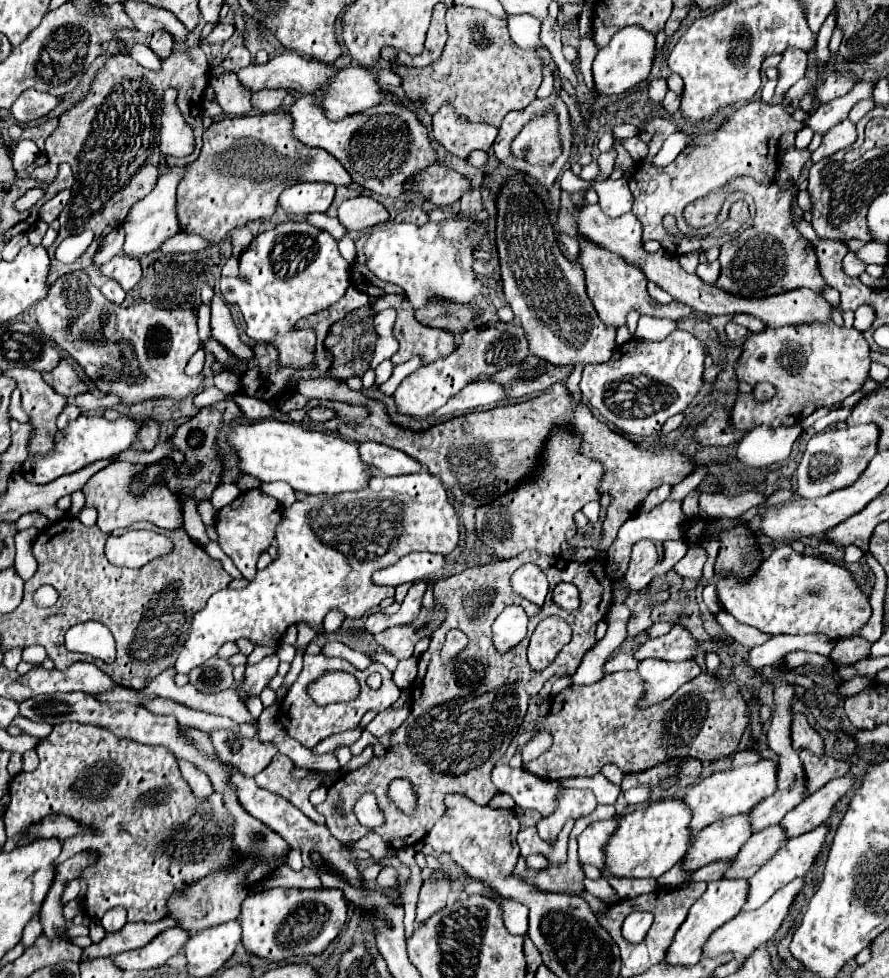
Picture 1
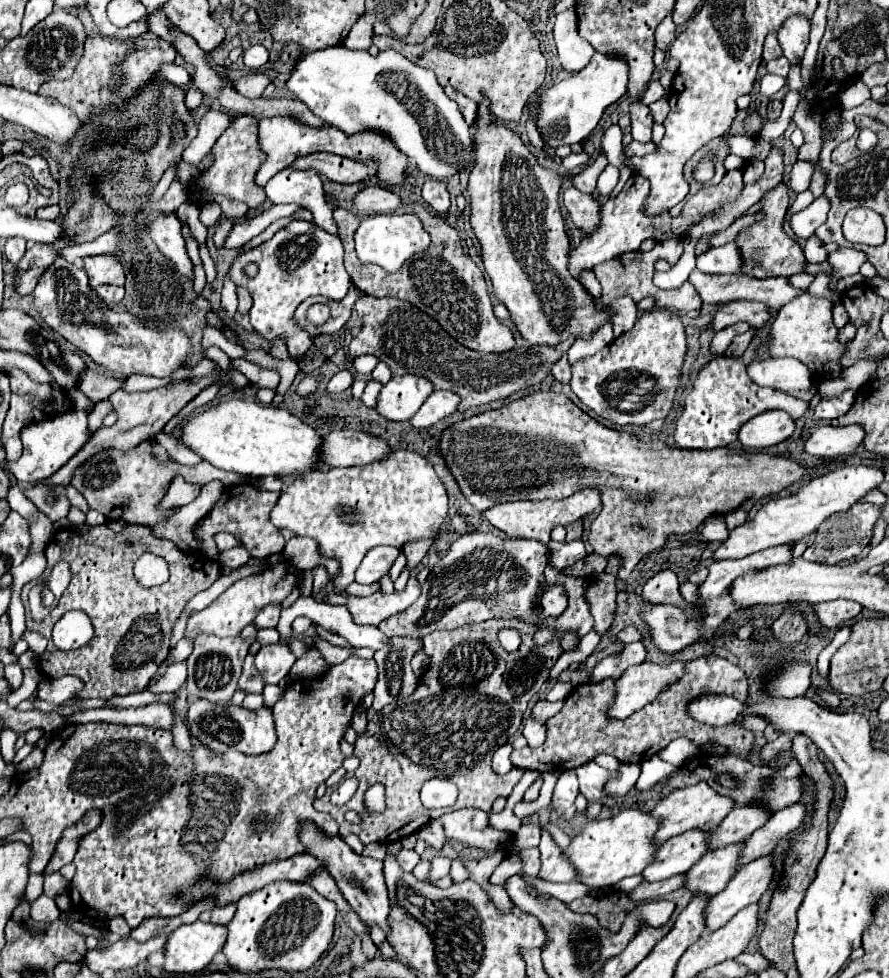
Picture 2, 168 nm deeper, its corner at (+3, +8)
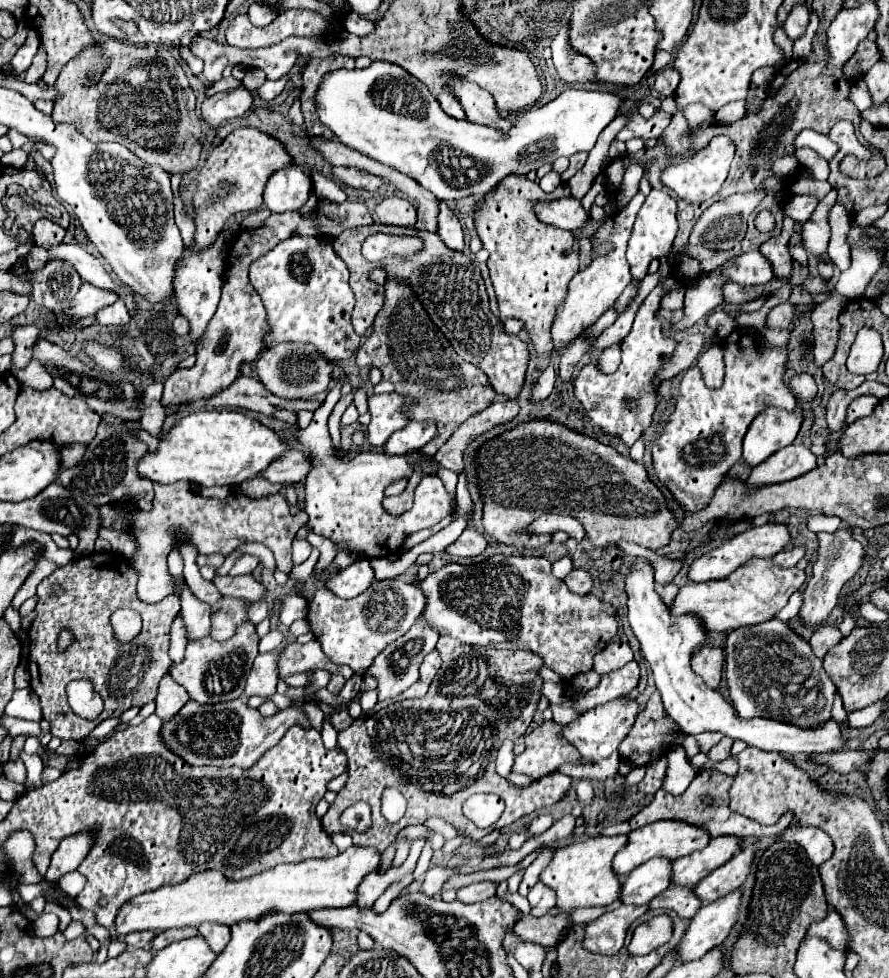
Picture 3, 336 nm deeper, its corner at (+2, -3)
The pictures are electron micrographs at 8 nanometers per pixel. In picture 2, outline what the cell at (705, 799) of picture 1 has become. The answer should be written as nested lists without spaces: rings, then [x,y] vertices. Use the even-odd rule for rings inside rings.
[[[698,782],[694,786],[686,786],[686,788],[676,788],[674,792],[670,792],[666,798],[662,798],[656,808],[652,810],[652,816],[660,818],[662,824],[660,824],[660,830],[656,832],[654,840],[656,844],[662,844],[666,842],[668,838],[672,836],[678,836],[686,830],[692,830],[692,828],[700,828],[700,830],[716,830],[720,820],[724,820],[724,816],[736,806],[734,798],[732,796],[722,796],[718,794],[708,782]]]

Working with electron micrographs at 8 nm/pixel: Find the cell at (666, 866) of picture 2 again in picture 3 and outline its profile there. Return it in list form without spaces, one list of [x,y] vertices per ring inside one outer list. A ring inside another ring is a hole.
[[[651,859],[633,869],[625,879],[621,879],[619,901],[623,905],[647,905],[669,887],[669,867],[671,863],[667,859]]]

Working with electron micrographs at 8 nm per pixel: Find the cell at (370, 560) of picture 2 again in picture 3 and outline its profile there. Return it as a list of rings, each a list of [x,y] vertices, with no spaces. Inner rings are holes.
[[[361,559],[345,569],[331,571],[325,577],[325,587],[341,599],[351,599],[363,593],[371,585],[371,581],[373,581],[373,569],[369,565],[369,559]]]

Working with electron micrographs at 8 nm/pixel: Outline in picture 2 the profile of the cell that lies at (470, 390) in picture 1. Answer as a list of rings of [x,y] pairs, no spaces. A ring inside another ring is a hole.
[[[436,390],[436,392],[432,392],[432,396],[428,396],[428,400],[412,416],[410,424],[414,428],[428,428],[428,426],[436,424],[438,420],[442,420],[444,416],[456,412],[458,404],[460,404],[460,396],[456,392]]]

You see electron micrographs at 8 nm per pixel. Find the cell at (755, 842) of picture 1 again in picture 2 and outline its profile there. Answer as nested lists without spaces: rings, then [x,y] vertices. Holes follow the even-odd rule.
[[[738,842],[728,844],[724,848],[708,850],[704,858],[686,872],[688,882],[684,886],[696,894],[708,894],[708,896],[720,892],[728,884],[728,880],[738,872],[736,862],[740,860],[744,844],[746,842]]]

